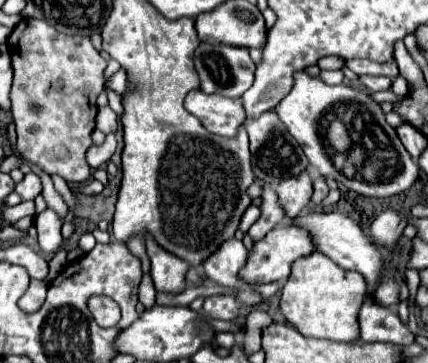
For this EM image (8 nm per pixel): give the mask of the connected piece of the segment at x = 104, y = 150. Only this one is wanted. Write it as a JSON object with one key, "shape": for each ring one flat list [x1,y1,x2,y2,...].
{"shape":[[108,134,108,136,106,136,106,142,104,142,102,146,92,146,92,148,88,150,88,154,86,154,90,168,96,170,96,168,100,168,102,164,106,164,106,162,110,160,110,156,114,154,116,144,118,144,118,142,116,142,116,136,114,136,114,134]]}

